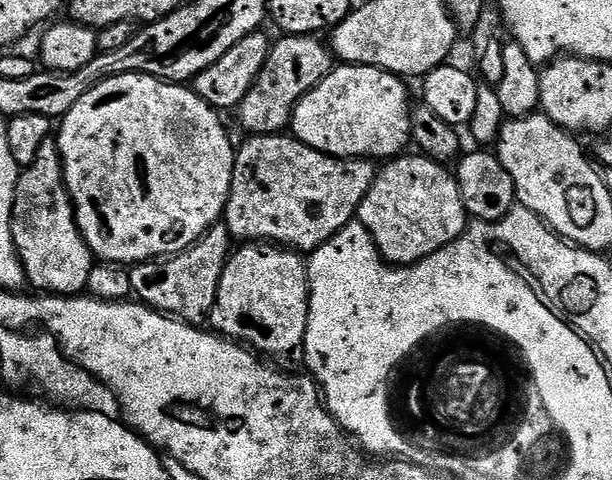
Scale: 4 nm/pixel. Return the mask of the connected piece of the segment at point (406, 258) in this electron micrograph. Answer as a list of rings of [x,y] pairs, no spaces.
[[[412,153],[409,159],[404,158],[393,158],[379,168],[375,181],[360,202],[358,212],[358,221],[368,230],[368,236],[372,238],[381,255],[392,265],[407,265],[425,259],[430,253],[453,243],[470,222],[470,216],[458,193],[455,174],[447,166],[426,159],[419,153]]]

